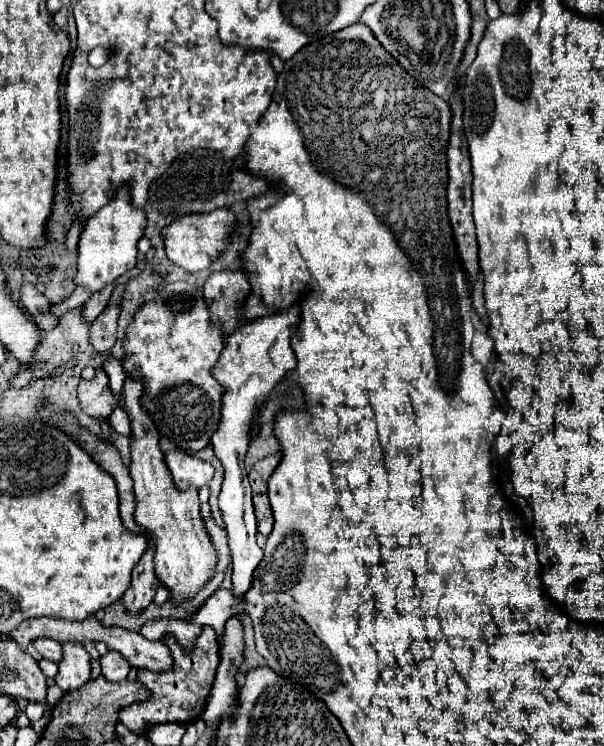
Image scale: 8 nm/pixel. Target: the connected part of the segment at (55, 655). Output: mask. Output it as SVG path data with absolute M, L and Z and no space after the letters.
M42 637L42 639L36 639L36 641L34 641L34 647L36 647L36 651L38 651L44 659L50 659L50 661L54 661L54 663L60 663L60 659L62 659L62 645L60 645L58 641Z

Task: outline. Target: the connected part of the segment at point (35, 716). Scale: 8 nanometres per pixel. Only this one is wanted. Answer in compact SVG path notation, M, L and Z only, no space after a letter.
M30 701L24 713L28 715L28 719L30 719L30 723L34 723L34 721L38 721L38 719L42 719L42 715L44 715L44 711L48 711L48 709L50 709L50 705L44 705L44 703L34 703L34 701Z

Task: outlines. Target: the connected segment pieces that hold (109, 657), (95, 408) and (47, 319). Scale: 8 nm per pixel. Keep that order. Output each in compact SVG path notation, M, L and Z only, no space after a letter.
M108 651L106 655L102 655L100 665L102 665L102 675L114 683L124 681L130 671L130 663L120 653L114 653L114 651Z
M104 370L96 372L93 379L80 381L78 401L82 411L94 419L106 419L116 409L116 397L110 391Z
M49 313L31 315L30 319L32 319L32 321L36 323L37 327L43 331L50 331L54 329L58 323L58 319Z

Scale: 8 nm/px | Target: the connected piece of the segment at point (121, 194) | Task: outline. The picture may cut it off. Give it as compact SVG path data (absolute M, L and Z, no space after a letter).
M122 185L114 199L110 199L108 205L98 209L86 225L80 235L78 243L78 275L76 275L76 285L90 287L92 291L102 289L104 285L116 281L124 271L136 267L136 255L138 255L138 241L144 235L144 229L148 225L146 219L146 209L138 209L130 203L130 189Z

